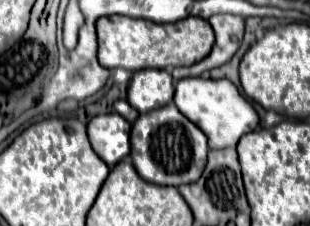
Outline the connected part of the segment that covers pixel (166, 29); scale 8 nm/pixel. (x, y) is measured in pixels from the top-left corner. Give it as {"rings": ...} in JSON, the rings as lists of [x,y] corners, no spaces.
{"rings":[[[103,16],[97,20],[97,40],[99,40],[99,64],[105,68],[125,68],[125,70],[143,70],[143,68],[167,68],[167,66],[191,66],[201,62],[213,42],[213,30],[207,20],[189,16],[175,24],[157,24],[151,20],[129,18],[129,16]]]}

